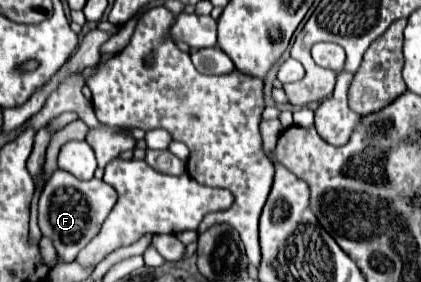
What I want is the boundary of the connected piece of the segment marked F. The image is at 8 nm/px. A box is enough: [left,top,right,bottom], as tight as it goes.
[39,169,117,263]

